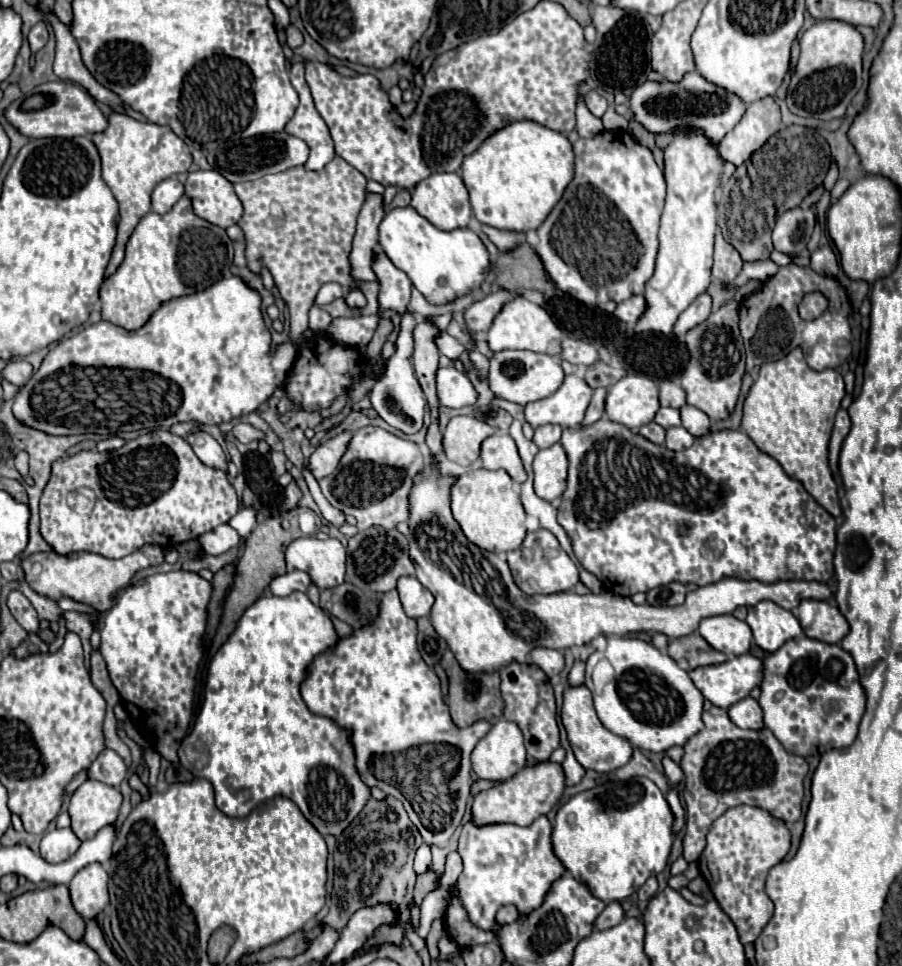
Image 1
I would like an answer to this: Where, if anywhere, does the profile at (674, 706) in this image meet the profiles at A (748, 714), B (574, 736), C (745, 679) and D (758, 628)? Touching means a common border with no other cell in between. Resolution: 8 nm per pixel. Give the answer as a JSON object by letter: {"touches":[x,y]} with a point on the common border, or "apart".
{"A":"apart","B":{"touches":[601,720]},"C":{"touches":[695,685]},"D":"apart"}

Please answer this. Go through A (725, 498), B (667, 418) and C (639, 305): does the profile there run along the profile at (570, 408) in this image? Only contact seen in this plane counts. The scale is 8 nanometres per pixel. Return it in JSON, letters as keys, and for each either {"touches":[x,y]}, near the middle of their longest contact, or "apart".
{"A":{"touches":[572,427]},"B":"apart","C":"apart"}

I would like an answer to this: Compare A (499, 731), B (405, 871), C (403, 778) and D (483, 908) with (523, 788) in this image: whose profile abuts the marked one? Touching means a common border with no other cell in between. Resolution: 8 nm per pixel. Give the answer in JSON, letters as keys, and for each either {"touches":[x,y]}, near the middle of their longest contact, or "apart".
{"A":{"touches":[513,774]},"B":"apart","C":{"touches":[469,804]},"D":{"touches":[505,822]}}

